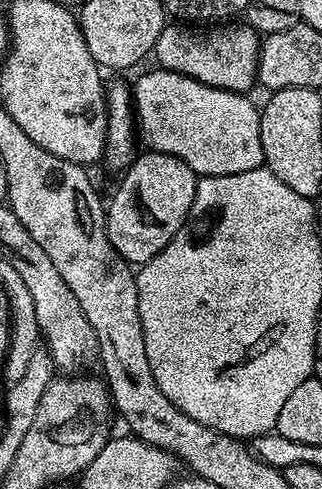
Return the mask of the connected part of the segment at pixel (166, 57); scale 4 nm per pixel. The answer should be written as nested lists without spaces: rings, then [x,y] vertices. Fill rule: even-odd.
[[[177,22],[170,23],[157,39],[156,63],[168,72],[190,76],[207,86],[228,92],[248,93],[248,88],[257,84],[257,59],[261,53],[262,37],[254,28],[241,24],[234,28],[221,28],[225,26],[182,26]]]

